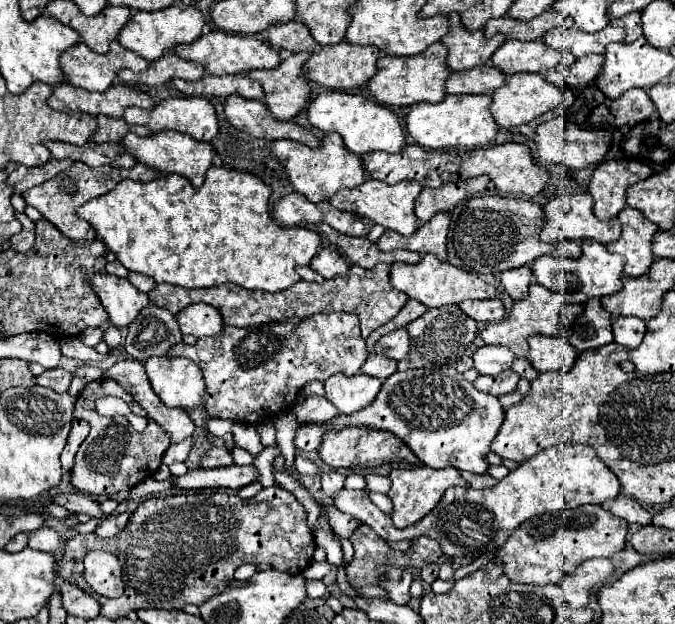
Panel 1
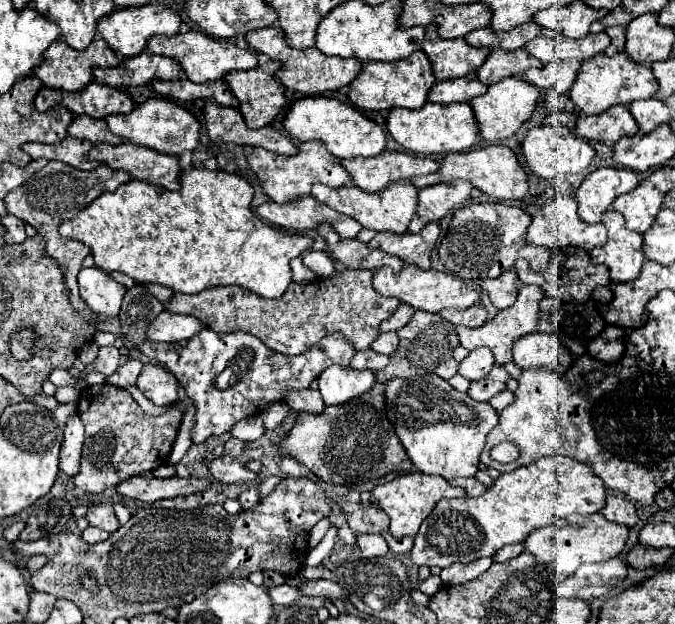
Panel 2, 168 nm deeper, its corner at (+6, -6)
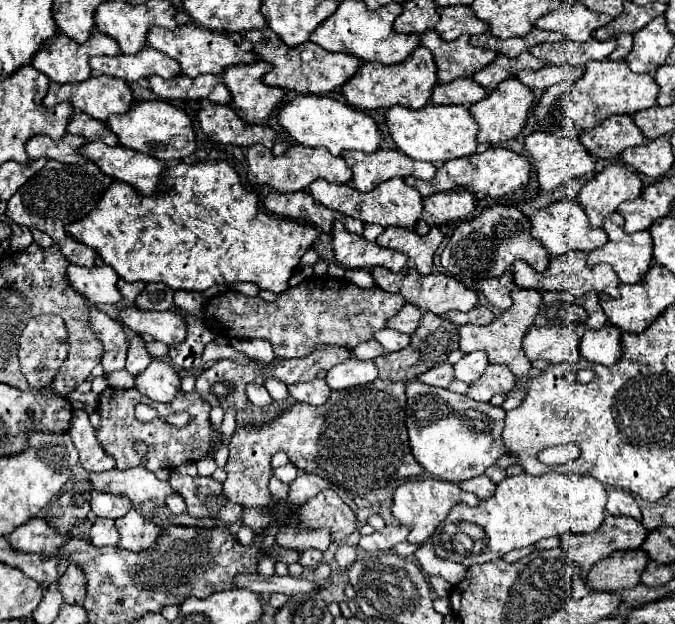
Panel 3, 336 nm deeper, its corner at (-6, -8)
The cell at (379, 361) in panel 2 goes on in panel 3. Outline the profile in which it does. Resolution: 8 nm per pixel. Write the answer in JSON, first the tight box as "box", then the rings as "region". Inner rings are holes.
{"box":[354,340,384,360],"region":[[[370,340],[370,342],[364,342],[364,344],[358,344],[354,350],[354,356],[358,358],[358,360],[376,360],[376,358],[380,358],[380,356],[384,356],[384,348],[376,342],[376,340]]]}

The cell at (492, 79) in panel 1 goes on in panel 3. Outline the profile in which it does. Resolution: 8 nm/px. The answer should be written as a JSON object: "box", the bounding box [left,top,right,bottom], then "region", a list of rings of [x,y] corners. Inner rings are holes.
{"box":[432,78,488,106],"region":[[[460,78],[450,84],[438,84],[432,92],[432,104],[462,104],[470,106],[484,100],[488,92],[472,78]]]}

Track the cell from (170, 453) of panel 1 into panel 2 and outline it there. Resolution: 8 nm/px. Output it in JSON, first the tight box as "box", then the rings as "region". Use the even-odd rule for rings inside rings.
{"box":[138,330,356,444],"region":[[[200,330],[186,348],[180,344],[152,344],[144,342],[138,348],[148,358],[164,364],[186,390],[186,394],[196,402],[196,422],[192,428],[192,442],[200,444],[208,436],[228,432],[236,422],[260,414],[270,402],[286,396],[288,390],[308,388],[312,378],[316,378],[324,368],[332,364],[348,366],[356,350],[336,332],[322,338],[318,344],[308,348],[298,356],[284,356],[246,332],[218,334],[214,330]]]}

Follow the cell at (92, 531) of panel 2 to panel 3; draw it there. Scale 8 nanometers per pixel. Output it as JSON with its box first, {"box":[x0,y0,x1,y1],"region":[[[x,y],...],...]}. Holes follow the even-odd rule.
{"box":[90,518,118,546],"region":[[[98,518],[90,530],[90,542],[94,546],[116,546],[118,544],[118,532],[114,528],[114,522]]]}

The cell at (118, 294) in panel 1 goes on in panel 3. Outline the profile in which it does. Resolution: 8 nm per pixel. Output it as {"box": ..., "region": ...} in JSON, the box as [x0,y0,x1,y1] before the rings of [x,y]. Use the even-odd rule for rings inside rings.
{"box":[68,266,124,304],"region":[[[68,266],[68,282],[72,284],[74,290],[80,290],[82,296],[86,296],[88,300],[92,300],[94,304],[118,304],[124,300],[124,296],[120,294],[116,282],[118,282],[118,274],[114,268],[110,266],[92,266],[88,268],[80,268],[80,266]]]}

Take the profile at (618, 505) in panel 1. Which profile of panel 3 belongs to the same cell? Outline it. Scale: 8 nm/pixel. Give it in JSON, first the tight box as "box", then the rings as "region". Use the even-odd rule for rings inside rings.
{"box":[606,490,642,520],"region":[[[608,490],[606,512],[612,516],[630,516],[634,520],[642,520],[642,510],[636,498],[626,490]]]}

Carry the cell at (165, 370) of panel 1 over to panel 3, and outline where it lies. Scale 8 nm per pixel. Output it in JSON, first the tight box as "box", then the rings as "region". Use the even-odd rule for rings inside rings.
{"box":[134,360,180,402],"region":[[[152,360],[150,366],[136,378],[134,388],[154,402],[172,402],[180,392],[180,376],[170,364]]]}

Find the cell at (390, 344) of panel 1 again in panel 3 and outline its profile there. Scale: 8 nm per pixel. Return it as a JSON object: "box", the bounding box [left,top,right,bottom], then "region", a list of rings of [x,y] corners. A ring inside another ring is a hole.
{"box":[376,328,410,352],"region":[[[384,328],[376,334],[376,340],[386,348],[386,352],[396,352],[396,350],[402,350],[410,344],[410,336],[408,334],[400,334],[396,330],[390,330],[390,328]]]}

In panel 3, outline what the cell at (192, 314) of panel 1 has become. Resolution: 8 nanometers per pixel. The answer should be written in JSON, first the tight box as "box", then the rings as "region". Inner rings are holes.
{"box":[120,308,186,344],"region":[[[126,308],[120,312],[120,318],[130,330],[150,334],[154,340],[164,344],[176,344],[186,338],[186,320],[172,310],[140,312],[138,308]]]}

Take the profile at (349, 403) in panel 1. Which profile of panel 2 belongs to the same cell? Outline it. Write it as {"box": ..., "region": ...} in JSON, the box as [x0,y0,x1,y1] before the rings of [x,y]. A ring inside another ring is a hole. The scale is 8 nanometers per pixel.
{"box":[318,366,374,406],"region":[[[328,366],[318,376],[318,388],[328,406],[338,406],[364,394],[374,382],[372,370],[352,370],[350,366]]]}

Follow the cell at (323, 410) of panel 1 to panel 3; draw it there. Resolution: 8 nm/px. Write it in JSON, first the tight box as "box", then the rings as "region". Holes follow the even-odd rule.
{"box":[288,380,330,406],"region":[[[312,380],[312,382],[304,382],[304,384],[296,384],[292,388],[288,388],[290,396],[296,402],[304,402],[304,404],[312,404],[312,406],[322,406],[328,402],[330,398],[330,388],[324,380]]]}

